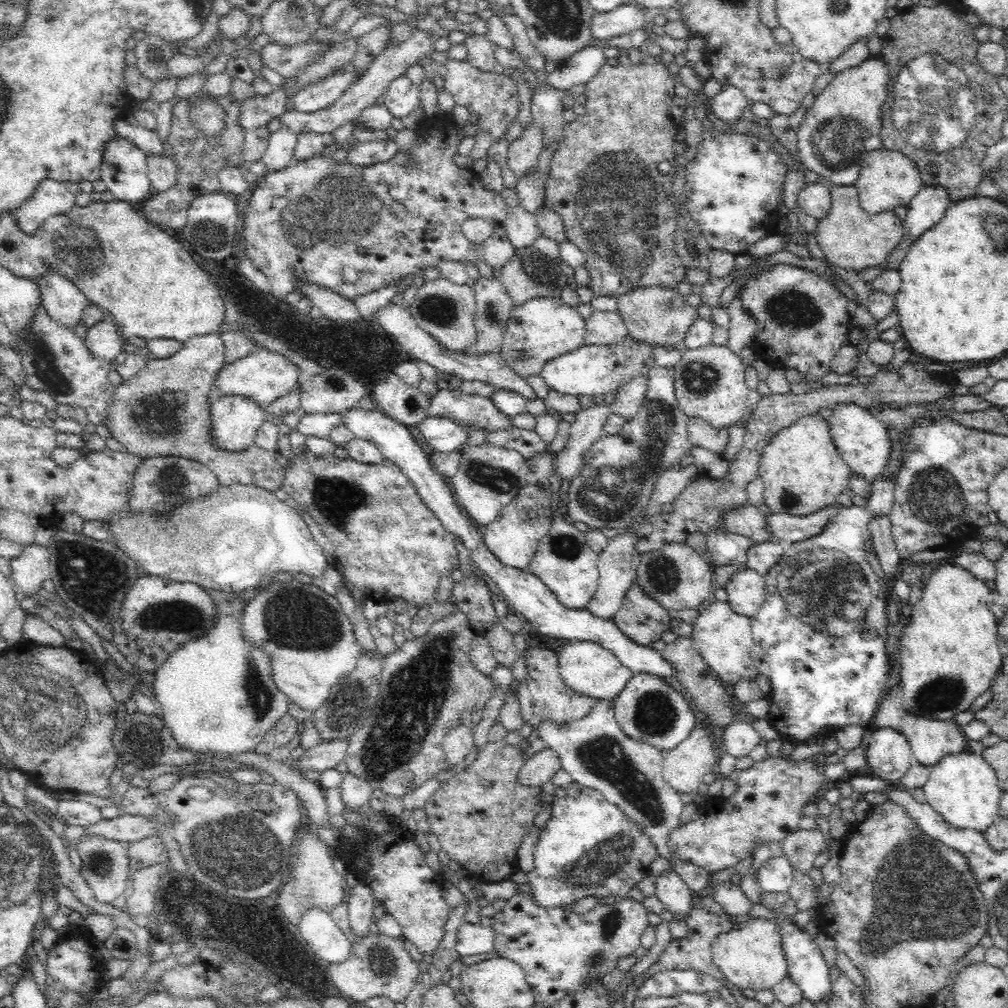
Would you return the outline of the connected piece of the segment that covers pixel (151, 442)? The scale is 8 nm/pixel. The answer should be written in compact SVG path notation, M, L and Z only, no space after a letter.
M217 332L204 334L186 340L183 348L171 358L154 359L134 378L124 381L115 388L114 399L108 408L106 426L113 438L126 450L139 457L178 456L201 462L217 477L219 487L228 488L234 484L264 488L268 492L283 489L284 464L277 452L271 453L256 445L250 445L245 451L223 451L213 442L212 423L208 406L208 394L218 372L225 366L224 341Z

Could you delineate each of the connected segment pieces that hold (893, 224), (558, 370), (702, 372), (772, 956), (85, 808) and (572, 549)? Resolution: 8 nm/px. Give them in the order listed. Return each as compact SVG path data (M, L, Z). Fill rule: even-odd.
M826 182L826 184L830 186L830 212L825 217L816 220L818 224L816 224L816 230L813 233L816 243L822 249L823 259L833 267L844 268L844 270L854 269L856 272L861 272L866 268L870 268L870 266L876 266L876 264L883 264L890 252L902 240L903 221L900 221L894 215L894 211L882 211L880 214L870 214L862 210L861 202L858 201L858 191L854 188L854 185L836 186L835 184L830 184L830 182Z
M627 335L621 342L605 346L582 346L577 350L562 354L547 362L541 376L552 389L575 397L616 393L634 378L650 378L650 370L658 367L653 354L652 344L636 341Z
M709 346L698 350L682 350L682 359L672 369L674 396L678 407L689 419L698 418L712 429L734 425L745 416L749 393L745 384L746 368L741 358L727 346Z
M749 919L746 926L734 926L730 931L720 933L712 943L711 954L714 965L727 981L741 990L772 990L776 983L789 977L782 937L779 936L774 921L770 919Z
M57 800L57 819L66 825L88 827L104 820L100 809L78 800Z
M557 515L556 520L551 522L549 533L541 538L528 571L536 575L566 608L586 609L597 591L598 557L599 554L588 546L585 532Z

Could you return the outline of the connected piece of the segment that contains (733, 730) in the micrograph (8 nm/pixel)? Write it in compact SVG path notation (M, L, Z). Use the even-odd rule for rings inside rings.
M736 720L723 730L723 748L735 759L748 756L760 744L758 732L745 721Z

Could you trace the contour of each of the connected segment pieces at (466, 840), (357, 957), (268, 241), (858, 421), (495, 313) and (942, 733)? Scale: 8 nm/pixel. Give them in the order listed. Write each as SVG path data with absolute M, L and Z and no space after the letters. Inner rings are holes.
M498 722L494 724L489 730L489 739L484 750L479 752L475 761L458 769L452 778L441 783L440 788L423 806L430 831L438 837L441 849L446 851L451 860L470 871L470 876L480 882L486 880L486 883L508 880L506 876L517 872L516 850L524 836L534 828L534 819L538 812L542 812L542 805L538 801L540 787L527 787L517 781L517 774L527 757L523 756L520 746L514 747L504 741L506 734L504 726Z
M382 932L368 933L357 939L350 949L350 955L339 964L325 964L334 986L354 1001L365 1002L374 996L384 995L396 1002L405 1002L410 991L416 986L418 966L404 947L404 938L386 936Z
M441 114L426 118L424 128L415 132L417 142L414 147L399 150L386 163L356 166L346 159L334 160L330 154L314 156L307 161L297 161L284 170L271 171L251 186L252 198L249 199L250 208L245 212L242 240L246 244L247 256L267 276L272 296L284 301L287 294L294 292L294 274L355 299L390 282L402 281L406 274L420 274L442 261L468 263L474 267L483 261L499 273L515 255L515 248L505 231L509 208L502 197L486 191L472 170L452 166L461 140L468 136L464 127L455 128L450 118ZM408 158L419 162L419 169L408 169L404 165ZM394 203L404 205L404 214L395 214L391 210ZM468 218L487 220L492 225L489 238L482 243L470 242L462 232L462 223Z
M852 403L837 405L830 411L832 414L826 420L837 453L844 459L853 475L858 475L868 483L874 483L878 474L884 472L882 468L887 466L888 454L890 454L891 443L885 424L873 418L866 409Z
M480 277L473 286L476 312L473 323L477 327L476 339L464 356L491 354L501 348L507 322L515 304L496 279Z
M895 685L891 688L887 698L879 704L874 713L873 728L891 728L905 735L909 742L913 757L920 765L927 769L932 768L942 757L964 752L966 748L966 737L962 728L952 721L939 721L938 719L924 718L906 711L901 705L901 686Z

